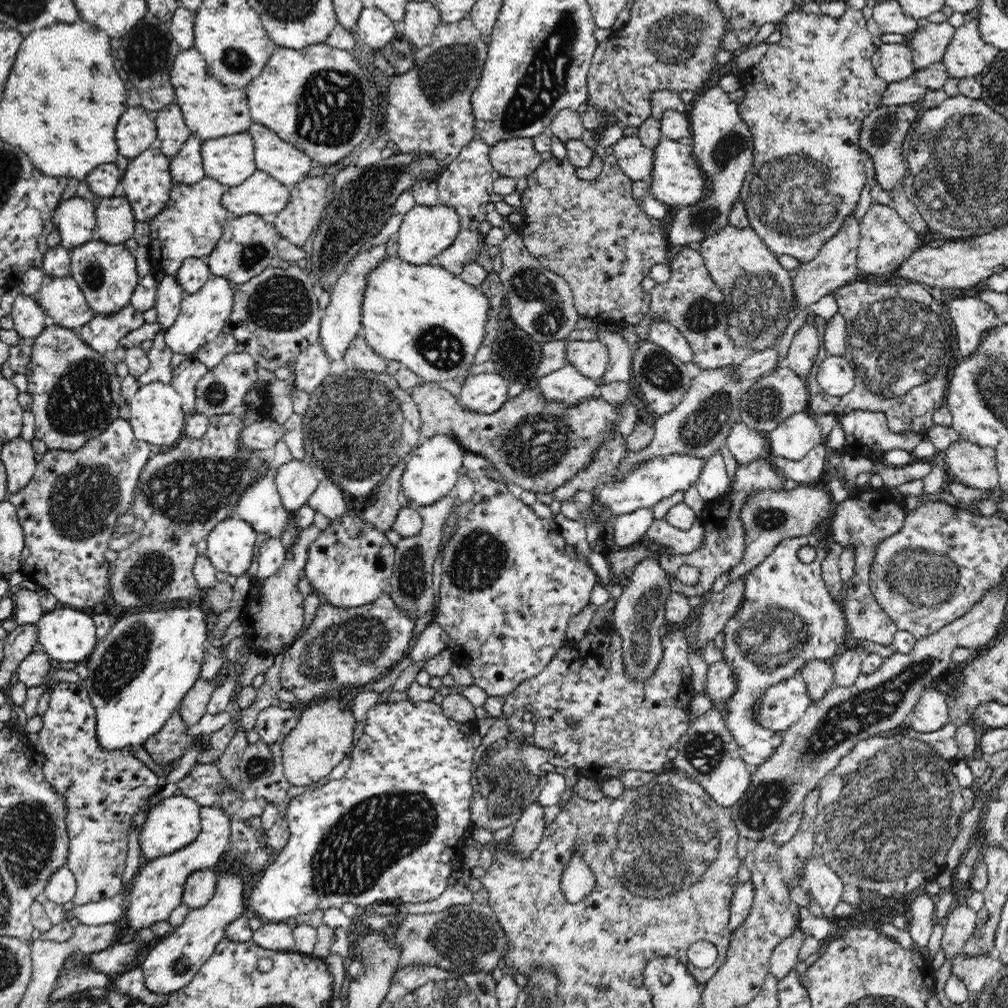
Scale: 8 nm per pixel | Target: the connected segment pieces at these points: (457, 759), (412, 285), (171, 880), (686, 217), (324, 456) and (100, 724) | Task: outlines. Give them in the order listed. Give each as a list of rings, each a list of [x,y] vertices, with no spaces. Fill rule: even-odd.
[[[404,700],[401,702],[393,701],[391,704],[389,702],[380,703],[376,705],[374,708],[370,709],[367,712],[367,720],[365,721],[365,729],[363,731],[362,736],[358,740],[357,745],[351,749],[351,752],[349,753],[350,758],[350,766],[348,766],[347,772],[345,773],[342,778],[338,778],[338,780],[330,780],[329,783],[326,783],[325,785],[322,785],[318,790],[313,791],[304,791],[302,794],[295,796],[292,800],[288,801],[287,809],[285,810],[285,819],[289,826],[289,840],[278,852],[277,857],[275,860],[268,866],[268,868],[265,868],[265,870],[262,872],[262,876],[258,878],[258,882],[252,886],[252,892],[250,892],[250,896],[248,896],[248,900],[246,900],[246,904],[248,904],[248,912],[254,913],[258,917],[262,917],[267,922],[272,923],[286,923],[290,918],[294,918],[295,916],[312,912],[313,910],[320,909],[320,910],[326,910],[327,908],[341,908],[341,906],[345,902],[352,902],[352,904],[356,904],[360,910],[369,909],[369,907],[372,904],[376,904],[376,902],[391,902],[392,904],[395,904],[397,906],[410,902],[410,903],[419,903],[419,902],[428,902],[429,900],[434,900],[435,898],[438,898],[444,890],[446,890],[446,887],[448,886],[448,880],[450,880],[450,876],[454,874],[454,872],[461,869],[463,854],[464,854],[464,848],[466,848],[466,845],[464,844],[465,839],[471,834],[471,831],[473,829],[473,826],[470,822],[470,814],[472,814],[472,811],[470,811],[470,804],[472,804],[472,794],[474,794],[474,784],[472,784],[472,768],[473,768],[473,758],[474,754],[476,752],[476,748],[480,746],[480,742],[482,742],[482,737],[480,737],[480,734],[478,733],[477,729],[477,723],[475,720],[468,721],[467,723],[461,723],[455,720],[452,720],[450,717],[447,717],[441,706],[438,706],[438,704],[434,704],[434,702],[418,702],[418,703],[412,703],[408,700]]]
[[[399,256],[384,258],[368,276],[366,276],[366,292],[364,292],[364,300],[362,300],[362,329],[361,334],[366,342],[380,356],[386,360],[395,360],[400,364],[406,365],[414,374],[423,378],[425,382],[437,383],[441,385],[452,385],[456,388],[463,384],[463,381],[469,377],[468,370],[474,365],[476,352],[484,342],[484,334],[486,334],[486,322],[488,322],[488,310],[490,310],[490,301],[488,297],[480,291],[478,287],[466,284],[459,276],[448,272],[444,267],[435,264],[410,264],[404,262]]]
[[[201,807],[200,820],[200,834],[194,843],[169,855],[148,860],[134,876],[128,895],[129,904],[125,913],[127,922],[129,922],[128,930],[138,933],[142,928],[150,928],[156,922],[168,920],[172,910],[183,903],[181,901],[183,890],[191,872],[217,868],[218,863],[230,847],[230,817],[219,807]]]
[[[719,86],[696,96],[690,112],[691,140],[694,157],[706,175],[706,196],[688,207],[678,208],[670,230],[665,234],[670,246],[698,246],[707,236],[729,224],[731,206],[739,198],[742,182],[754,164],[754,138],[742,120],[739,105],[730,100]]]
[[[344,359],[331,362],[332,374],[310,394],[309,405],[303,414],[302,433],[308,461],[314,466],[314,474],[320,482],[330,478],[336,484],[348,486],[350,482],[366,480],[384,469],[391,470],[395,464],[404,461],[406,456],[418,446],[420,436],[420,413],[417,404],[402,389],[396,378],[388,373],[348,369]]]
[[[201,600],[194,604],[178,604],[178,606],[166,608],[166,610],[162,607],[151,607],[147,612],[138,612],[138,614],[125,612],[114,621],[109,634],[104,639],[98,640],[96,648],[85,660],[88,677],[83,680],[82,685],[89,693],[89,698],[97,714],[97,741],[104,750],[118,750],[126,748],[126,746],[143,745],[150,736],[160,732],[160,728],[164,726],[166,720],[179,708],[181,701],[189,692],[189,688],[192,688],[192,685],[200,676],[202,664],[204,664],[204,656],[206,656],[206,650],[209,647],[204,645],[207,639],[207,619]]]

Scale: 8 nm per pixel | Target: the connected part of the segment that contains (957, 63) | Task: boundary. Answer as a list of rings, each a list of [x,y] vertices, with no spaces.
[[[975,15],[955,29],[942,63],[946,65],[949,78],[972,78],[980,74],[990,62],[994,62],[1000,50],[982,41],[978,32],[978,19]]]

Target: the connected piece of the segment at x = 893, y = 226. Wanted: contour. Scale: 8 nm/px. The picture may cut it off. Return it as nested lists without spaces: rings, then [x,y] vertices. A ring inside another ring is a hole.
[[[873,201],[869,209],[859,224],[857,267],[859,272],[864,274],[887,276],[892,274],[918,248],[918,233],[910,228],[890,205]]]

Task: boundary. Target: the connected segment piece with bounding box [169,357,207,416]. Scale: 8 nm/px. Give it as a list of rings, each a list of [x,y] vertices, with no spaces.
[[[194,357],[184,360],[178,369],[173,370],[170,385],[182,397],[182,410],[186,416],[194,414],[195,392],[198,381],[207,373],[207,367]]]

